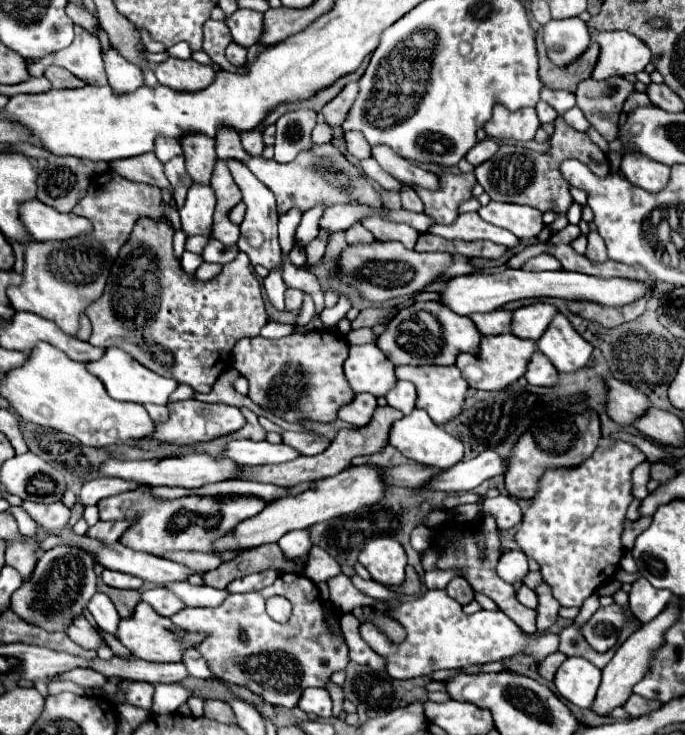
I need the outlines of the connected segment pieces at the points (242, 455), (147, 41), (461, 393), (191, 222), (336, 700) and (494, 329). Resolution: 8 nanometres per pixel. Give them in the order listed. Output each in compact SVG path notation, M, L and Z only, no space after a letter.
M232 441L226 455L240 465L266 465L266 463L288 463L300 457L290 445L274 445L268 441Z
M137 27L137 29L148 52L160 53L166 51L166 47L160 42L153 41L145 29L142 29L140 27Z
M404 365L404 367L396 367L396 377L406 379L406 381L416 385L416 393L418 393L416 407L426 409L430 419L436 425L444 425L462 413L462 405L464 405L464 399L466 399L470 385L462 379L456 365L452 365L452 367L440 367L440 365L410 367L410 365Z
M192 183L184 207L180 209L182 229L186 235L208 235L212 229L212 215L216 209L216 195L210 185Z
M331 680L328 681L325 688L329 692L333 703L332 717L337 718L338 715L342 712L342 705L345 699L343 689L333 684Z
M498 309L492 313L474 313L474 315L470 315L470 319L480 329L482 335L502 335L510 329L512 311Z

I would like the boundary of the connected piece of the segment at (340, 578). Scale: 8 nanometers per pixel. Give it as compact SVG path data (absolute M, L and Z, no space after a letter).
M344 573L328 579L328 587L330 587L330 601L340 613L350 613L354 607L376 603L374 597L368 597L366 593L358 591Z

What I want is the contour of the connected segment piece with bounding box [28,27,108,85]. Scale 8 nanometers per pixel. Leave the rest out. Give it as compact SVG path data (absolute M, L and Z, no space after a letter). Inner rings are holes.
M74 27L76 37L70 47L50 53L48 57L38 57L28 61L32 77L40 77L48 65L60 65L72 75L82 79L86 85L106 85L106 71L100 53L98 37L82 27Z

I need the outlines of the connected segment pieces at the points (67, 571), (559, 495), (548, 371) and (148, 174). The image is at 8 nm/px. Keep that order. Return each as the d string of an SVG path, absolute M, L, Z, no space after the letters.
M58 545L38 559L32 577L20 585L20 589L12 595L10 609L30 625L36 625L48 633L68 631L68 625L76 617L82 615L90 597L96 593L96 573L94 563L88 553L82 549L74 549L74 545Z
M618 441L612 449L598 447L590 459L578 467L570 469L548 469L540 479L538 493L532 499L530 509L524 513L516 541L520 549L538 561L544 581L552 587L554 598L563 607L580 607L600 585L612 579L622 557L622 523L626 509L632 501L632 469L642 463L646 457L640 449L630 443Z
M536 351L528 363L528 371L526 371L526 381L530 385L538 385L538 387L548 387L548 385L556 385L558 381L558 371L556 367L548 361L548 357L544 357L540 351Z
M144 153L140 157L130 157L130 159L120 159L120 161L110 163L110 167L118 175L122 175L130 181L142 181L142 183L150 183L156 187L166 187L170 191L162 163L154 157L154 153Z

